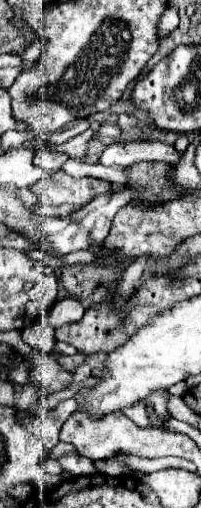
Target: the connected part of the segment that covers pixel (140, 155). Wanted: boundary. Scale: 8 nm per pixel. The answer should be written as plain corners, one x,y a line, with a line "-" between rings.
137,140
127,144
111,144
101,154
101,164
107,168
127,168
141,161
146,162
177,162
183,152
177,152
173,146
161,144
157,140

